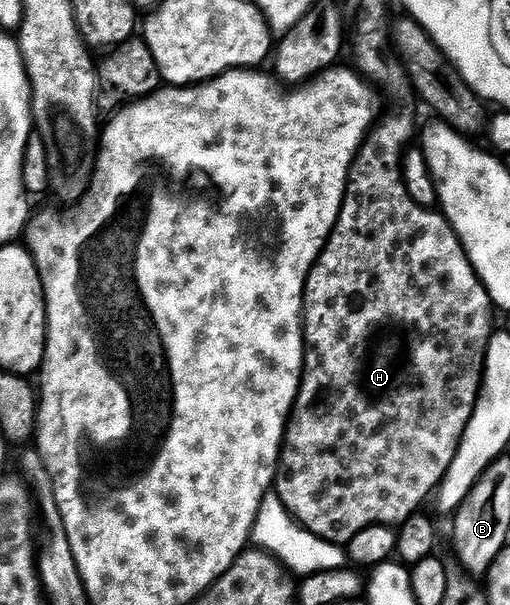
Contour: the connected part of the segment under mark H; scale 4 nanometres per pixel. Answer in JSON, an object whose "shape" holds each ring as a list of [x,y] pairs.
{"shape":[[[395,115],[392,119],[387,119],[382,123],[383,120],[368,134],[359,147],[359,153],[355,156],[355,161],[351,164],[351,171],[347,174],[347,194],[343,196],[341,213],[337,217],[335,228],[329,237],[327,247],[320,253],[319,259],[313,265],[313,269],[307,278],[305,293],[303,294],[303,341],[305,344],[303,353],[303,381],[299,384],[299,392],[291,409],[291,417],[287,420],[287,431],[283,434],[283,446],[279,452],[279,470],[275,472],[275,482],[273,484],[274,494],[279,496],[279,499],[285,505],[285,509],[295,518],[297,523],[302,525],[309,533],[313,533],[330,543],[338,543],[340,545],[347,544],[353,537],[357,537],[357,533],[361,533],[361,529],[372,527],[374,523],[382,523],[384,525],[404,523],[410,515],[416,514],[422,508],[419,506],[427,498],[430,500],[436,494],[439,482],[445,477],[449,465],[453,465],[453,457],[457,453],[461,437],[469,425],[469,417],[473,417],[475,402],[479,399],[479,388],[483,385],[483,362],[487,356],[487,346],[493,334],[493,326],[491,327],[493,304],[487,292],[487,286],[479,280],[479,275],[473,269],[473,265],[469,261],[469,257],[465,253],[457,233],[451,228],[451,222],[445,218],[442,210],[417,205],[417,201],[413,197],[409,197],[409,193],[403,184],[401,160],[405,148],[412,142],[411,134],[415,131],[414,121],[407,115]]]}

